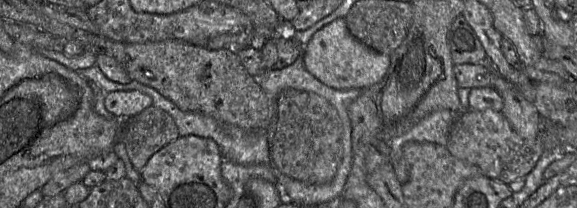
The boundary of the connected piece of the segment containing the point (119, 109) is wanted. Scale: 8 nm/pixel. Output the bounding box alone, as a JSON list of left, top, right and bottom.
[104,90,152,119]

